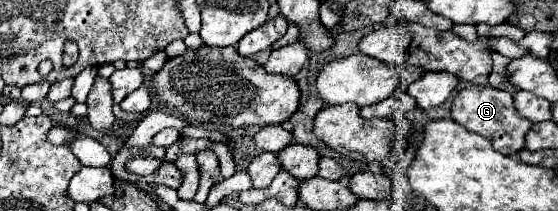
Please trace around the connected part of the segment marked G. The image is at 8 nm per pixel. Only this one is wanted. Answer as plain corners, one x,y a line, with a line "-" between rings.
471,85
469,89
459,91
459,95
453,101
451,115
453,115
453,121
467,127
469,131
483,135
485,139
489,139
493,143
493,147
499,153
509,155
509,157
517,155
525,147
525,135
529,133
529,129
533,125
529,119
525,119
517,113
511,93
495,89
491,85

